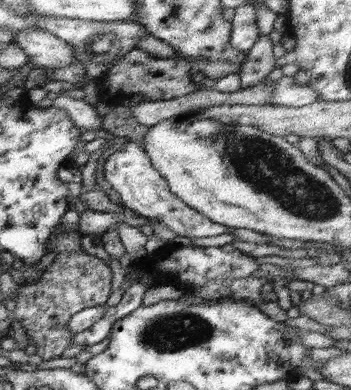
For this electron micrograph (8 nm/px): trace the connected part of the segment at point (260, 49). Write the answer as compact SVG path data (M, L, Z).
M260 35L258 41L254 43L250 50L247 51L247 57L241 64L239 76L240 86L242 88L255 87L262 83L262 79L277 66L275 64L277 57L273 53L274 44L269 35Z

